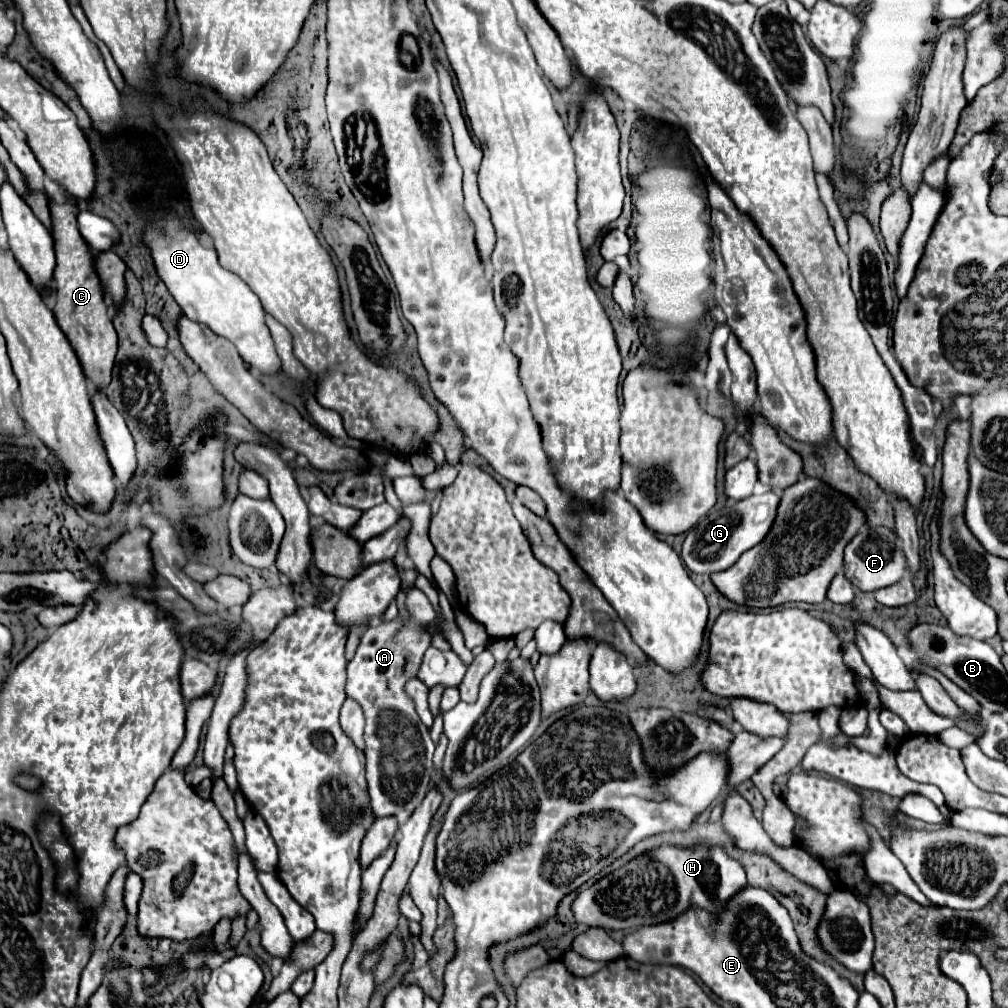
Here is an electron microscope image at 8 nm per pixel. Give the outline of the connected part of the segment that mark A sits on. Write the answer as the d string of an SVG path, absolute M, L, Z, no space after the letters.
M420 589L408 593L406 609L414 613L406 621L396 617L382 625L370 625L360 639L354 659L348 663L346 693L362 705L366 717L366 781L376 817L412 813L422 803L432 773L434 741L430 739L428 727L420 721L404 685L418 677L424 651L432 641L430 623L436 613Z

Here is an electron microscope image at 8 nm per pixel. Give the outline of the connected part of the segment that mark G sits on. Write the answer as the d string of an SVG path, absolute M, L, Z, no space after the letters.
M766 491L762 495L750 495L742 501L730 503L720 511L712 511L700 519L696 527L688 531L688 537L682 545L682 561L692 573L718 573L728 569L738 561L738 557L758 545L766 533L770 533L770 525L774 525L776 509L780 495Z

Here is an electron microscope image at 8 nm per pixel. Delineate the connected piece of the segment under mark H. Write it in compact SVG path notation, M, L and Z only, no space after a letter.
M696 843L692 847L660 845L648 853L636 855L620 869L580 891L570 909L582 925L634 931L642 925L670 921L690 905L720 913L726 901L744 885L746 873L742 863L732 859L726 849L716 843Z

